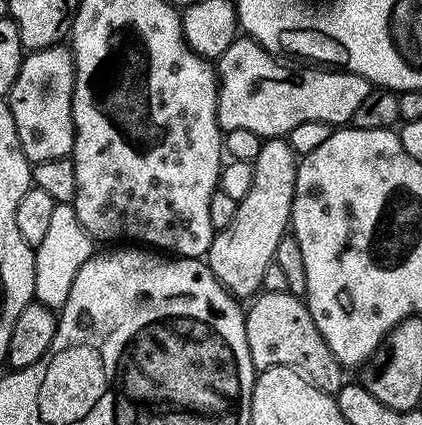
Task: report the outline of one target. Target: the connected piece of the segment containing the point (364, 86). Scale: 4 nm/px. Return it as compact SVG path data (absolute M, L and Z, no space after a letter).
M237 38L230 46L226 46L219 60L215 61L214 67L220 86L218 122L221 129L225 133L250 130L262 138L287 137L288 133L304 122L322 122L333 126L347 125L354 118L354 110L362 106L366 94L370 94L374 87L366 78L353 72L328 66L301 66L296 62L285 62L279 55L267 52L257 40L251 38Z

